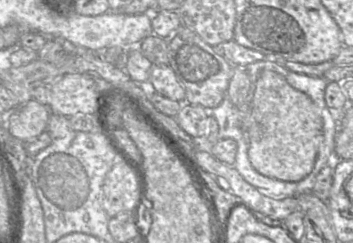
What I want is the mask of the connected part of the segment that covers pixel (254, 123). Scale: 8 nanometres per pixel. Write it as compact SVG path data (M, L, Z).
M261 71L251 102L248 128L247 153L253 168L269 178L298 182L312 171L322 135L322 119L312 99L294 89L282 75L275 71Z

